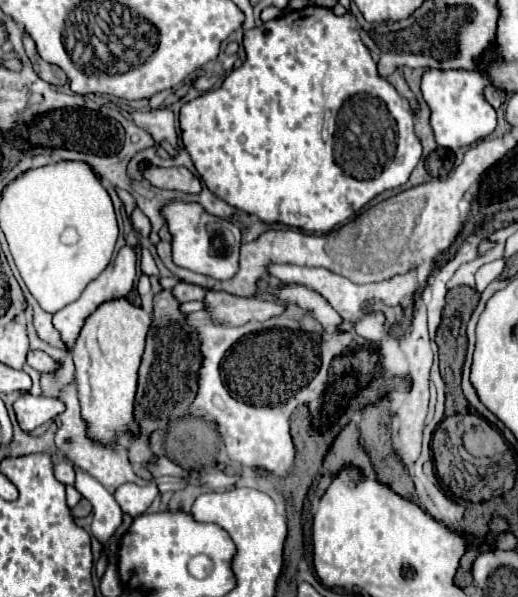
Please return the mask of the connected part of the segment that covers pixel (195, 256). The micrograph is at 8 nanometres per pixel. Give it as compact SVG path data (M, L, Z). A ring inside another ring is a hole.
M172 200L170 204L162 206L160 212L172 234L172 260L176 266L196 274L210 276L214 280L228 280L238 272L242 232L236 224L210 214L196 202Z

